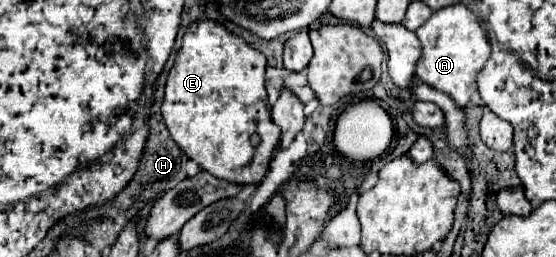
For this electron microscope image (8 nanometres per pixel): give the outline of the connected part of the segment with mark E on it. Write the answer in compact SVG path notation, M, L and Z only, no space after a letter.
M204 16L188 26L182 38L182 48L168 72L162 118L174 142L188 154L188 158L196 160L202 170L238 184L252 184L264 176L270 156L274 156L274 144L278 144L278 126L270 118L264 70L266 56L246 44L242 36L228 32L224 24Z

